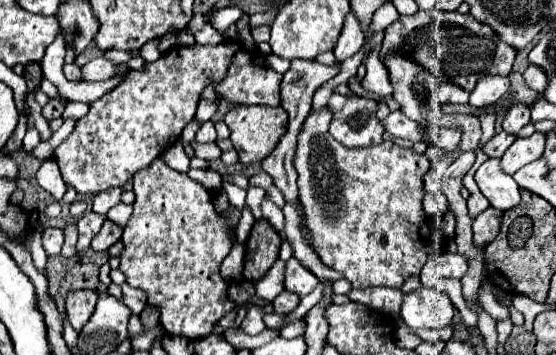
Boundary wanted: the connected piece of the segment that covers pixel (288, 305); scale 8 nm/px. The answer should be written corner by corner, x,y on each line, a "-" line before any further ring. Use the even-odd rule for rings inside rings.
281,291
275,301
273,301
273,307
275,307
275,313
291,313
297,305
299,305
299,295
295,295
293,291

